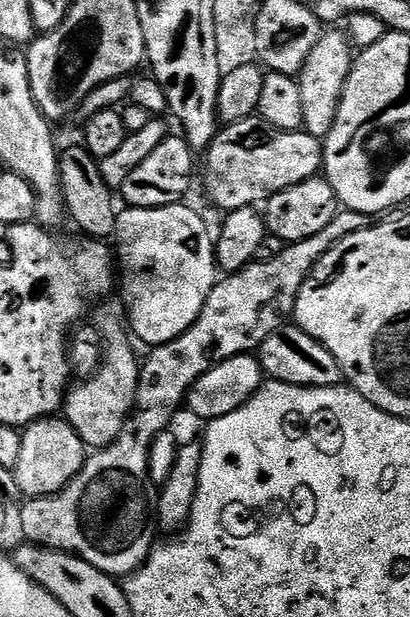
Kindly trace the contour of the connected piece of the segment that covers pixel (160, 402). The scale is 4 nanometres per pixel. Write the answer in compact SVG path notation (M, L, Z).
M342 208L323 227L323 231L311 235L311 239L294 241L286 244L285 250L275 259L270 261L254 260L252 263L239 270L222 276L217 285L207 295L203 303L203 311L183 335L171 339L171 343L154 345L144 354L141 361L141 378L137 384L137 403L133 406L133 412L129 415L123 431L106 448L90 452L85 458L85 465L55 495L50 497L35 497L24 502L17 521L21 524L21 533L26 542L31 545L42 545L44 549L58 549L63 553L73 553L79 559L91 563L91 567L99 567L108 577L124 579L131 573L137 572L144 565L149 554L155 548L153 536L159 533L157 519L157 498L155 486L149 479L149 448L153 446L153 440L166 432L173 421L173 416L186 404L189 389L211 367L223 363L227 359L237 357L240 353L252 354L260 349L263 339L271 335L286 324L293 316L293 308L297 302L299 291L303 283L309 277L309 273L331 251L331 247L342 241L347 235L355 235L355 231L363 231L371 223L370 218L364 213L356 213L350 209Z

